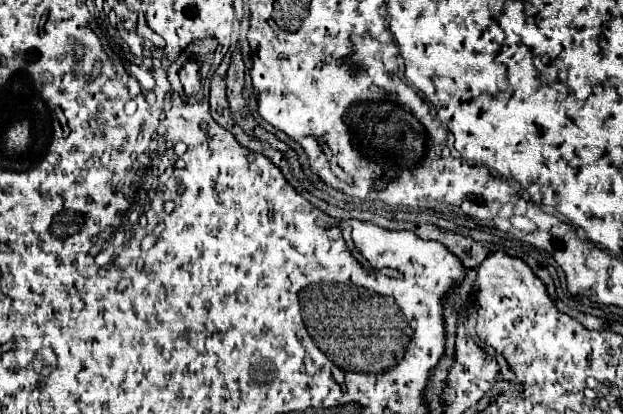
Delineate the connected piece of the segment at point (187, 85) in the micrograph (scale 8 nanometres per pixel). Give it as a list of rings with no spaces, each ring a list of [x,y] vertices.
[[[188,60],[179,71],[179,77],[184,96],[196,97],[199,91],[202,91],[202,78],[198,72],[197,65],[192,60]]]

